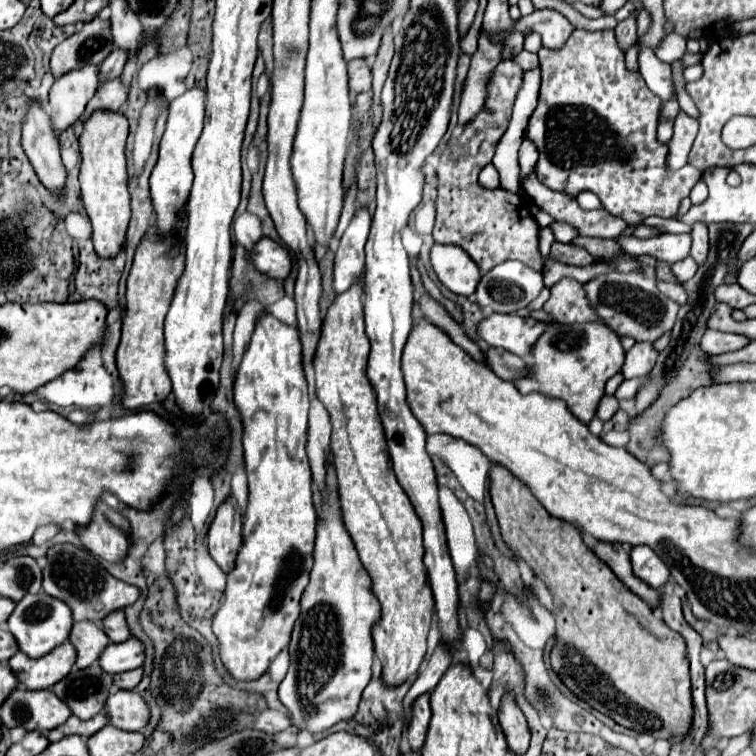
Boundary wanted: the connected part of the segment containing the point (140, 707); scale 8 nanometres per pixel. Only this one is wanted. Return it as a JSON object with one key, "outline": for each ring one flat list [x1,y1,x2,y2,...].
{"outline":[[118,691,104,703,110,725,124,731,140,731,148,723,148,707,136,691]]}

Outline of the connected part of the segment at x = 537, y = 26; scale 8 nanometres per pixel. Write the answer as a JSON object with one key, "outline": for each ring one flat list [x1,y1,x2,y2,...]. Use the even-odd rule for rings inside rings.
{"outline":[[554,9,534,11,530,17,522,17,520,25,522,25,522,31,524,29,538,31,542,37,542,45,550,49,562,45,562,41,566,41,566,37,570,37,570,33,574,31,568,19]]}

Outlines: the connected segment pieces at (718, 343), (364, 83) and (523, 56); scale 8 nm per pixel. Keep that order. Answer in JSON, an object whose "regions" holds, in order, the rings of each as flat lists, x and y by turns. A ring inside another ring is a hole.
{"regions":[[[706,329,702,335,702,341,700,341,700,347,708,355,720,355,720,353,728,353,728,351,738,351,738,349,746,347,748,343,750,343,750,339,744,335]],[[354,59,348,63,348,87,350,95,358,95,370,89,372,75,366,59]],[[530,51,518,53,512,61,514,61,514,63,518,61,518,65,520,65,522,69,534,69,534,67,538,67,538,55,536,55,536,53,530,53]]]}

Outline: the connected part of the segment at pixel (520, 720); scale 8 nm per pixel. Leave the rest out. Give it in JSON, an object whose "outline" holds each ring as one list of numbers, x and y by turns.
{"outline":[[506,693,502,697,498,721,500,721,500,727,504,731,508,751,514,755,524,755,528,749,528,743,530,743,530,731,528,731,528,725,526,725,522,711,516,707,514,697,510,693]]}

